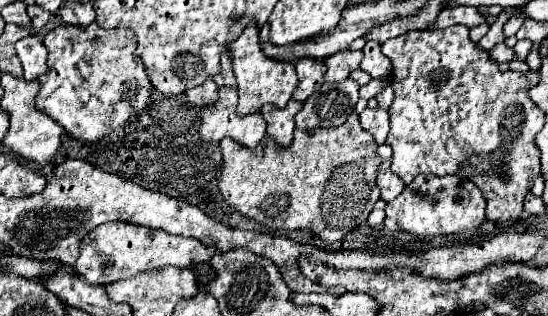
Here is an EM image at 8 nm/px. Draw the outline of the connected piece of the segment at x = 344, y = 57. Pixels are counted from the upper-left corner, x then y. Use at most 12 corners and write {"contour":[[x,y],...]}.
{"contour":[[362,50],[326,58],[326,82],[340,82],[362,62]]}

